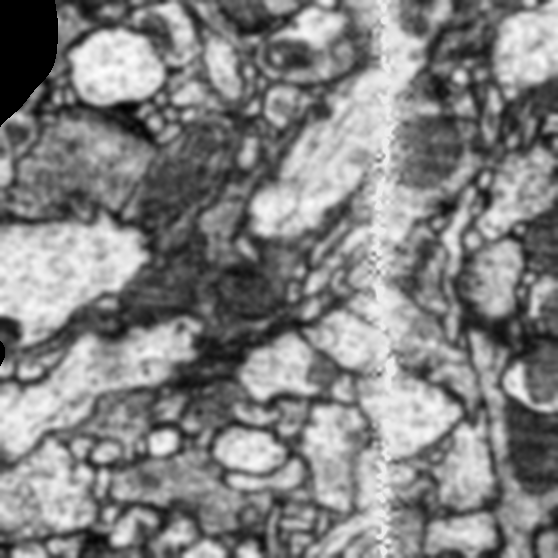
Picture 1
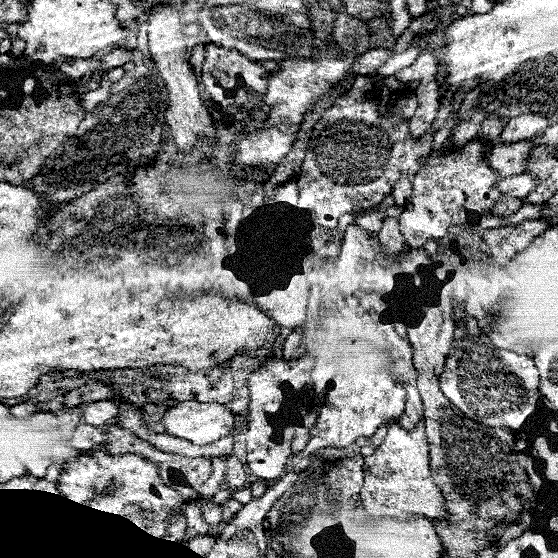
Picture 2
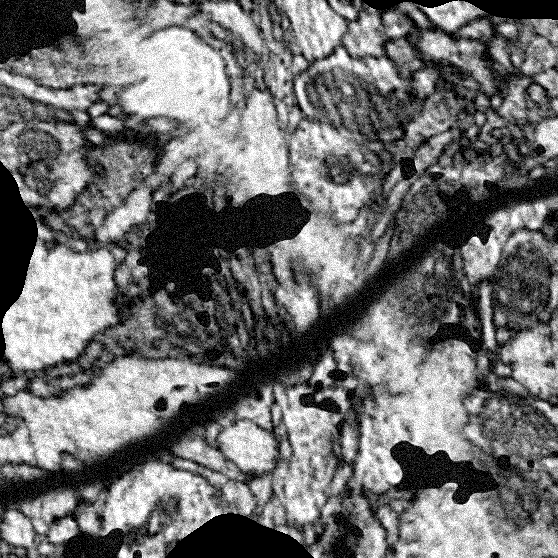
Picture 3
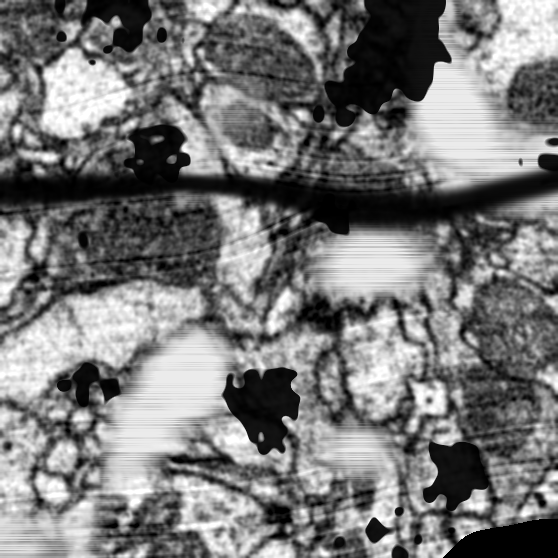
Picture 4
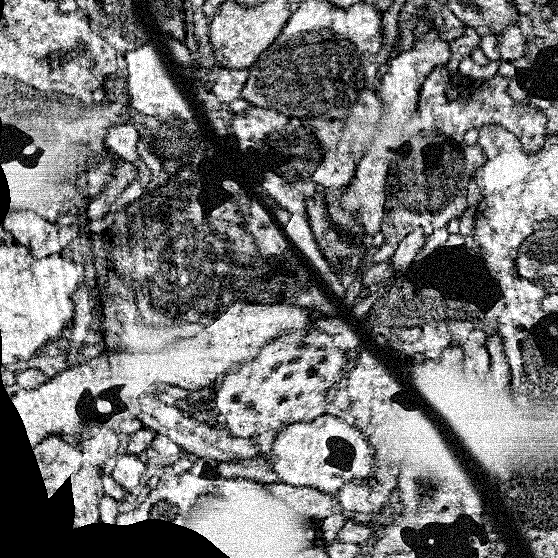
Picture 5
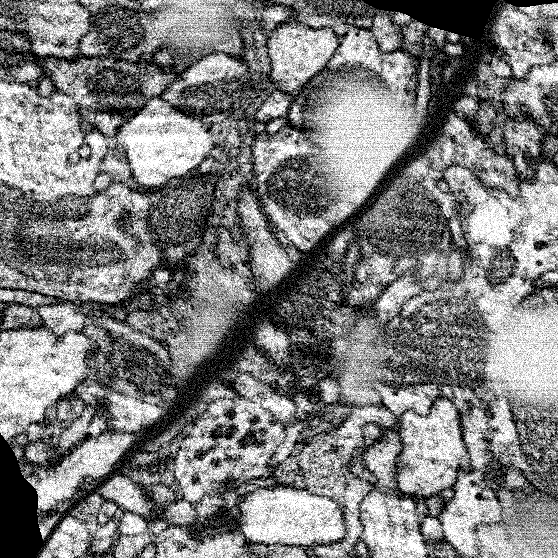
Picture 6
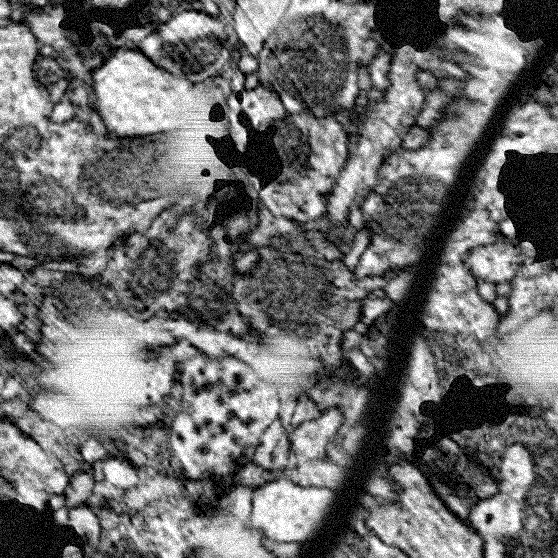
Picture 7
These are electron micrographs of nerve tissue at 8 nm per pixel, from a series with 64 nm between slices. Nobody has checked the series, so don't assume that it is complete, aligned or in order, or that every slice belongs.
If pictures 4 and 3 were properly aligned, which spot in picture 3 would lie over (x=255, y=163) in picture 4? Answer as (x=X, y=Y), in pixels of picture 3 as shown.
(x=336, y=205)

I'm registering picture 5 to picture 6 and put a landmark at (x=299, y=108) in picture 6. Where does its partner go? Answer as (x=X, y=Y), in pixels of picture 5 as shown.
(x=257, y=81)

